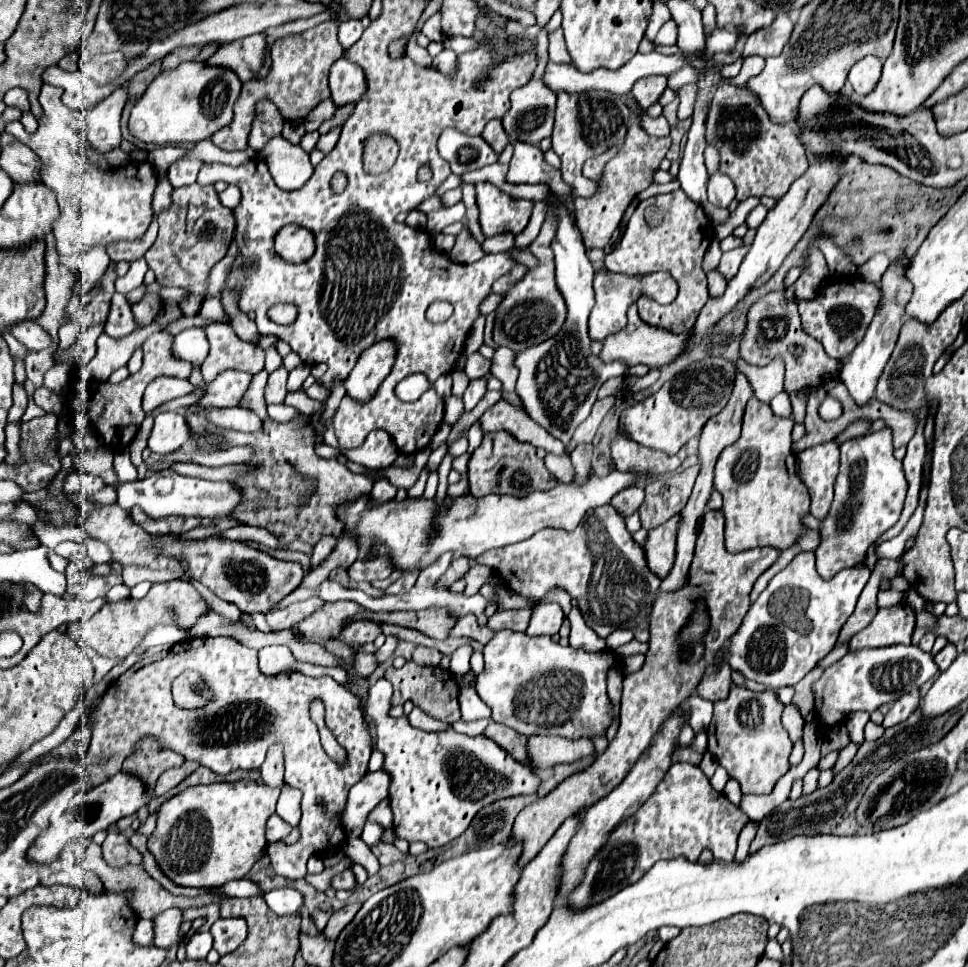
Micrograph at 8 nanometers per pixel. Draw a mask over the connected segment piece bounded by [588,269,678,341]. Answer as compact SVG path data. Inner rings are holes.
M600 269L594 273L594 293L596 303L588 319L590 339L602 341L604 337L618 333L626 325L626 313L632 303L636 303L642 295L654 299L660 305L670 305L676 299L678 285L668 273L648 273L648 275L624 275L624 273L612 273L608 269Z

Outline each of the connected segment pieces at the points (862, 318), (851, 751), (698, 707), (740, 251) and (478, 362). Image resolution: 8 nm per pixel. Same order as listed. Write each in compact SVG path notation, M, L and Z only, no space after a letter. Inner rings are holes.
M858 277L828 279L814 299L798 301L802 327L806 333L810 333L814 339L818 339L824 345L830 357L846 359L848 353L852 353L852 349L862 341L874 317L878 299L880 299L880 291L872 281L864 281Z
M848 743L842 751L840 751L840 757L838 757L838 761L836 761L836 765L834 765L834 771L838 773L838 769L842 769L846 763L850 763L852 761L852 757L856 755L856 751L858 751L858 743Z
M692 695L688 703L691 709L690 726L695 733L705 731L712 720L712 701L700 695Z
M742 245L742 247L736 247L736 249L732 249L732 251L728 251L728 253L722 255L718 267L726 275L726 279L730 279L730 277L734 277L738 273L738 267L740 267L740 263L746 257L748 251L750 251L750 247Z
M478 351L466 355L466 367L464 367L464 371L466 371L466 375L468 375L470 379L482 377L484 373L488 373L488 369L490 369L490 361L484 359Z

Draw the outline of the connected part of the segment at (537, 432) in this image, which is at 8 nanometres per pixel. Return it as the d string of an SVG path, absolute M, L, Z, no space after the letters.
M500 399L494 407L490 407L482 417L482 429L486 431L498 431L506 429L512 435L516 435L520 441L528 441L534 447L542 447L544 451L550 451L554 455L568 455L566 445L558 439L554 439L546 429L542 429L534 419L530 419L524 411L516 409L508 401Z

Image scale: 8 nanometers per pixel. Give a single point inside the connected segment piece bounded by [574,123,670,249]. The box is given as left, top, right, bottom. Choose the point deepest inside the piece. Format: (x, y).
(631, 170)

